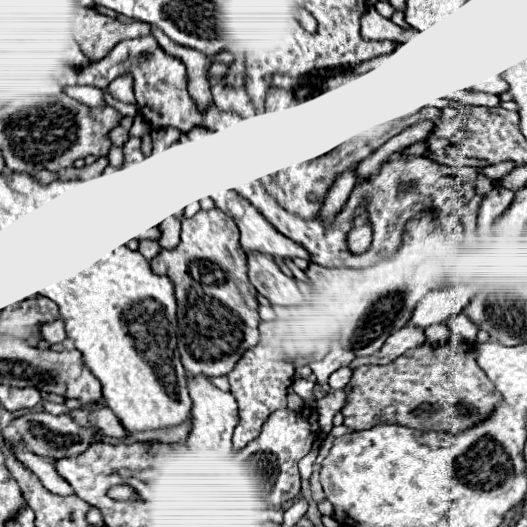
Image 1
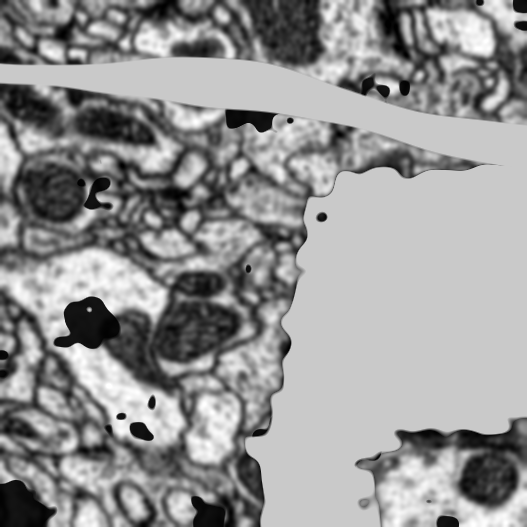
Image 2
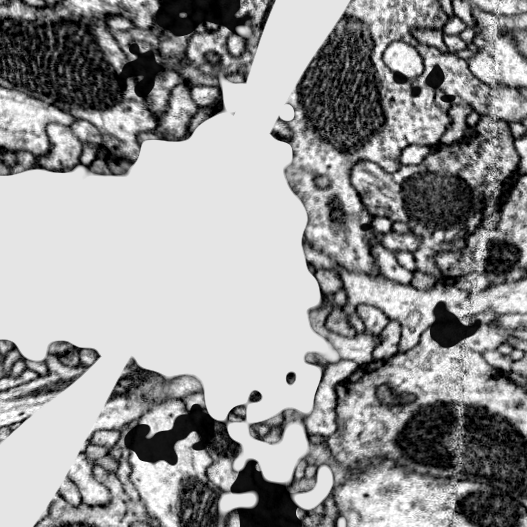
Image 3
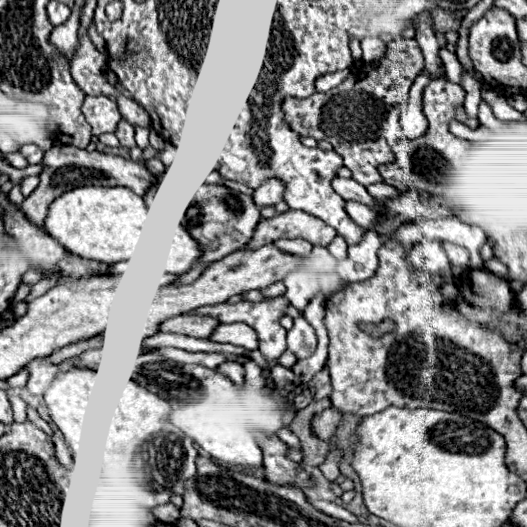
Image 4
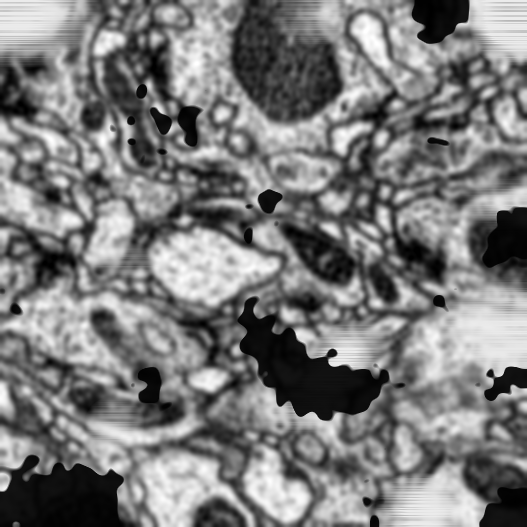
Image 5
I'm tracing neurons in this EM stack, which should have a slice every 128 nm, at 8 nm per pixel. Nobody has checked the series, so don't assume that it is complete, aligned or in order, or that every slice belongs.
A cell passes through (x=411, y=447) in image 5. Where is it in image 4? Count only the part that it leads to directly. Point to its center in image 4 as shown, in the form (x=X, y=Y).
(x=330, y=469)

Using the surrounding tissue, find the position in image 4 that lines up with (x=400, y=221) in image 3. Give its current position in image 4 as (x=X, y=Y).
(x=323, y=140)

